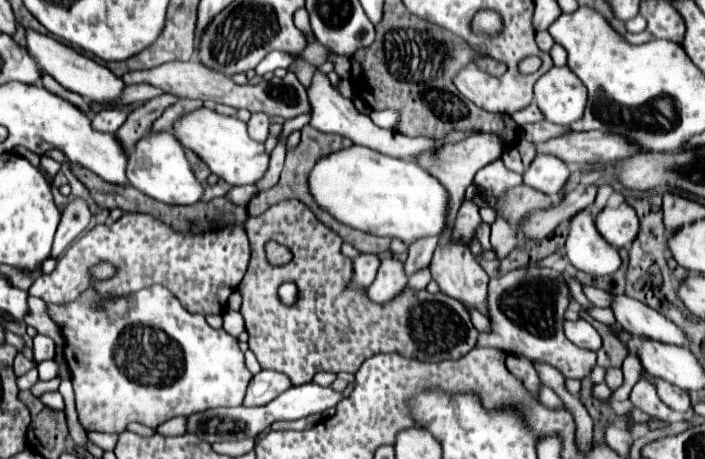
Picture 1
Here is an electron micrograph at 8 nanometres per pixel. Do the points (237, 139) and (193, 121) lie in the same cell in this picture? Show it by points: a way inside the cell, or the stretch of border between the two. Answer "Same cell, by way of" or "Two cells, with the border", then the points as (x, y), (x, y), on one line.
Same cell, by way of (215, 135)

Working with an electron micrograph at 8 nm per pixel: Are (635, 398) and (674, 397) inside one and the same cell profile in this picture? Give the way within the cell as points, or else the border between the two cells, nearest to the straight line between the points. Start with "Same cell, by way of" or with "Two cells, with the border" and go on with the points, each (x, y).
Two cells, with the border (641, 379), (646, 379), (652, 384), (660, 400), (673, 411)

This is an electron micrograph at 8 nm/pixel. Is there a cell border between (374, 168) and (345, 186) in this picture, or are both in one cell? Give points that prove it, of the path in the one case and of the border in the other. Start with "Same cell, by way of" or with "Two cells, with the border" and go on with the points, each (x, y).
Same cell, by way of (360, 181)

